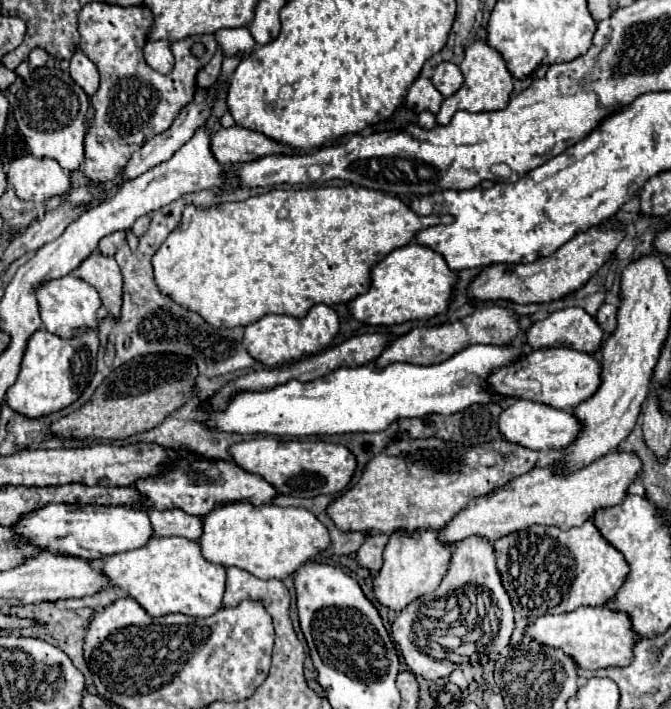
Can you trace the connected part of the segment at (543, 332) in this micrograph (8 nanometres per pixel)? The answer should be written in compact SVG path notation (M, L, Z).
M570 307L550 313L526 331L526 343L532 349L570 347L584 353L596 353L602 345L604 331L582 307Z

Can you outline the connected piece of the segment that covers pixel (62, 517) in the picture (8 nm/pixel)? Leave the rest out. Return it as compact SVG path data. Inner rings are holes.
M52 503L24 515L14 525L14 529L20 537L32 541L40 549L50 549L52 553L62 553L62 555L78 555L84 559L100 559L106 555L132 551L132 549L144 547L154 537L148 511L134 509L128 505L74 507L74 505L64 505L64 503Z

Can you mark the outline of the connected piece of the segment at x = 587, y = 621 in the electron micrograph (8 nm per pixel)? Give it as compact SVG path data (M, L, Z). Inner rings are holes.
M608 605L600 607L578 607L576 611L562 615L544 615L536 623L528 625L526 635L542 645L560 647L570 655L582 669L604 669L604 667L626 667L634 659L636 633L632 621L622 611L612 611Z

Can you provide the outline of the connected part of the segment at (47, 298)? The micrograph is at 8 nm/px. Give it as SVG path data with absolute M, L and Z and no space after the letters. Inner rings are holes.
M66 275L62 279L54 279L50 283L44 283L38 289L36 297L40 303L40 315L42 315L44 327L62 339L82 335L82 331L98 329L98 325L100 325L98 309L102 303L98 303L96 289L92 285L88 285L86 281L74 277L74 275Z

